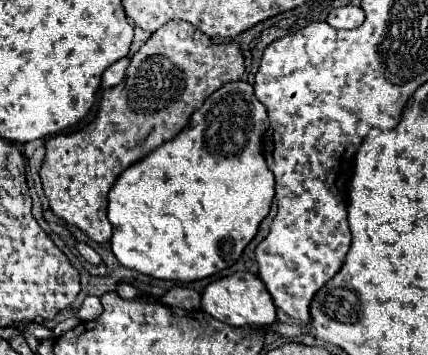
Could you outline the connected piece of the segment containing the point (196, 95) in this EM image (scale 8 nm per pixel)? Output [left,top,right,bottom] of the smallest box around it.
[39,22,245,244]

